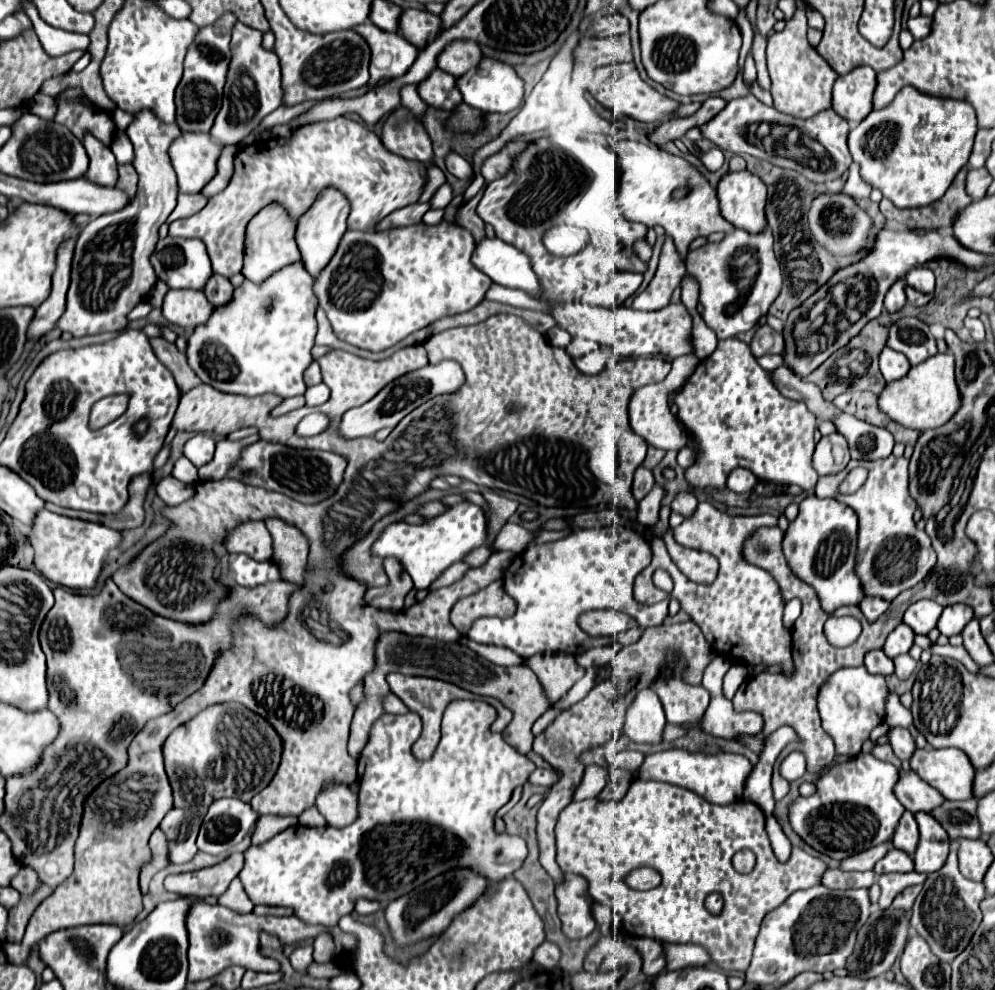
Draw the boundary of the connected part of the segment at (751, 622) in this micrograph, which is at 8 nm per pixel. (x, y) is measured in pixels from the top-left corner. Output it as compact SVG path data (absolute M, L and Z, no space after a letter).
M700 502L694 516L686 518L678 528L672 530L672 534L680 546L712 552L712 556L718 558L720 576L716 578L716 582L710 586L690 582L678 570L678 566L672 562L664 542L658 538L652 538L654 558L652 558L650 566L644 568L636 576L636 582L642 582L642 576L652 576L652 572L656 568L668 570L674 580L672 596L676 600L680 600L682 610L688 612L688 616L700 626L706 640L712 644L714 652L726 656L730 662L742 662L746 666L758 664L758 662L766 662L772 666L784 664L782 672L788 674L788 672L792 672L792 642L782 624L786 602L782 598L780 586L770 572L746 562L746 558L742 554L744 540L750 538L750 530L762 528L762 526L768 526L768 528L778 526L778 518L770 516L770 514L754 516L754 518L744 518L744 516L732 518L728 514L718 512L712 504Z

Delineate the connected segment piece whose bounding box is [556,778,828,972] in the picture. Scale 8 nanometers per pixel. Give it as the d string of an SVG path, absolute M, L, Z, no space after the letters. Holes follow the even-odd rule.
M638 778L632 782L628 794L618 802L584 800L572 802L568 808L564 808L556 824L556 849L556 861L564 873L588 878L590 896L594 902L612 904L616 910L626 910L622 914L624 934L648 936L660 942L700 944L708 950L710 960L726 972L746 972L764 914L780 906L794 890L818 886L828 870L820 858L806 854L802 848L792 848L788 862L776 860L766 832L764 814L752 802L740 800L740 804L732 804L728 808L712 808L712 804L704 804L700 796L692 796L692 792L676 788L674 784ZM744 848L756 854L756 866L750 874L740 874L732 866L732 856ZM640 866L658 870L662 876L660 886L646 892L630 888L626 884L626 876ZM710 892L720 892L724 898L724 908L716 916L704 906Z

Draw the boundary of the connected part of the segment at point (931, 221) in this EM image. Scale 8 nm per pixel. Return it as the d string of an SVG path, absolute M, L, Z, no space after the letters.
M968 166L962 168L962 172L956 176L948 192L940 198L940 202L924 206L924 208L910 208L910 210L898 210L888 198L880 202L882 214L912 230L936 230L942 226L954 226L954 220L958 213L972 202L972 198L966 194L966 176Z

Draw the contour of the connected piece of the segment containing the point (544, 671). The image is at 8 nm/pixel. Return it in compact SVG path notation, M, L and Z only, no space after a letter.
M564 652L534 655L524 662L538 676L550 706L556 706L568 694L568 690L584 676L584 668L576 664L572 654Z

